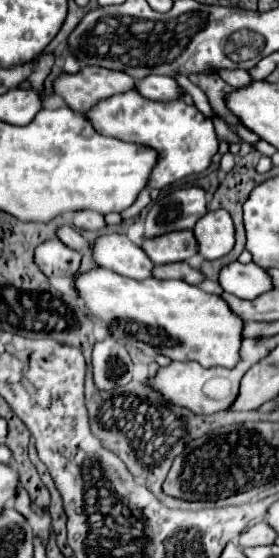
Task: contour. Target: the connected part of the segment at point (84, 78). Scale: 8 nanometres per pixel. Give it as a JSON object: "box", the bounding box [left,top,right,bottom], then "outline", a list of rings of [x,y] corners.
{"box":[54,66,134,114],"outline":[[[84,66],[76,74],[62,72],[54,80],[54,94],[62,96],[66,106],[78,114],[88,112],[102,98],[132,88],[134,88],[134,78],[100,66]]]}

